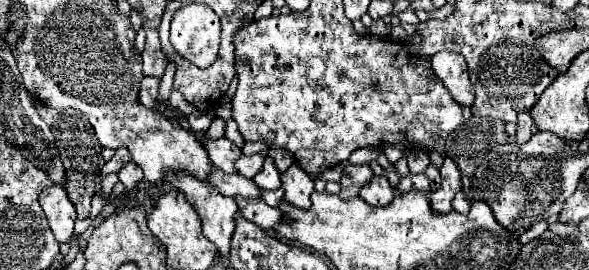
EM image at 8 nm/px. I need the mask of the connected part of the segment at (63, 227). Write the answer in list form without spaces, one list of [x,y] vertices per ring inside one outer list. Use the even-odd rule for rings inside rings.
[[[53,185],[41,191],[39,203],[49,219],[49,227],[59,243],[67,243],[73,235],[73,225],[77,219],[75,205],[69,203],[69,197],[61,185]]]

